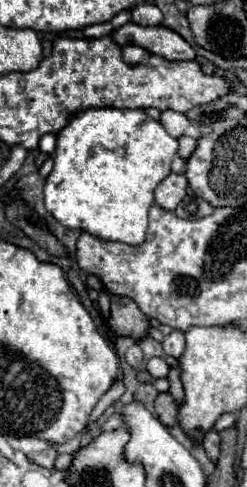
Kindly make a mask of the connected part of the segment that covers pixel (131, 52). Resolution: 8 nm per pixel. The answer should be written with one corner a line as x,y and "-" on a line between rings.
126,45
126,63
146,63
148,61
148,51
142,49
142,47
136,47
136,45

